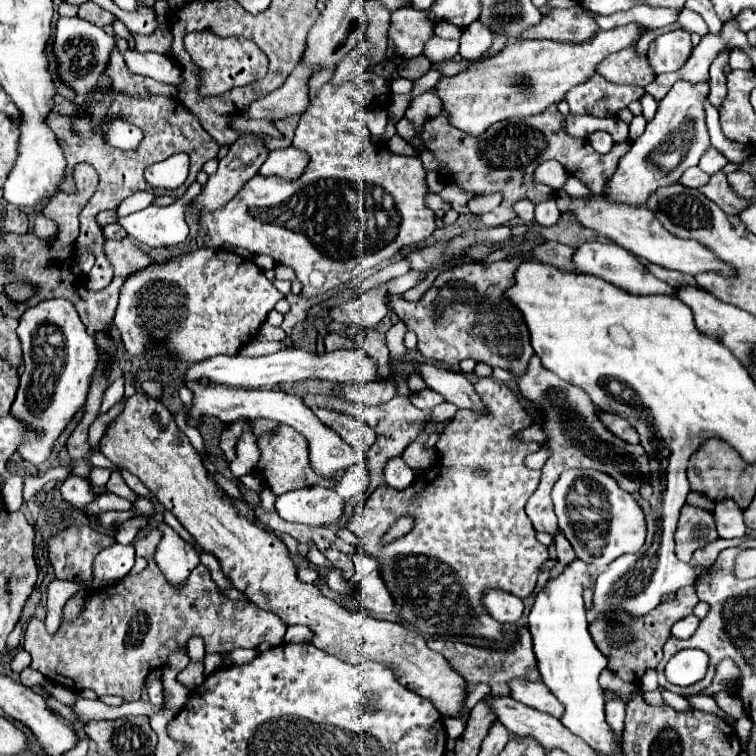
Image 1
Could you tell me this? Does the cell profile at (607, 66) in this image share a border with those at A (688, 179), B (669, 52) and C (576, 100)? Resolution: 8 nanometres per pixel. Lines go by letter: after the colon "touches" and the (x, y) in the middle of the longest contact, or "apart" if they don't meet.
A: apart
B: touches (651, 65)
C: touches (618, 83)

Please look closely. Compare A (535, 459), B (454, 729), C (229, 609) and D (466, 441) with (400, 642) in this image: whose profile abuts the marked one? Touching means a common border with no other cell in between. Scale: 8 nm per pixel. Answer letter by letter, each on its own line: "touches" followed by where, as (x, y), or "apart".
A: apart
B: touches (455, 717)
C: touches (268, 610)
D: touches (414, 629)

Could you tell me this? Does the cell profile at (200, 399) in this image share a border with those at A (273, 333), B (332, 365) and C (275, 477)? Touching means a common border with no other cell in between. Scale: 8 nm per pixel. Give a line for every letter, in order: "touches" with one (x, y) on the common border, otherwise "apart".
A: apart
B: touches (238, 387)
C: touches (308, 445)

